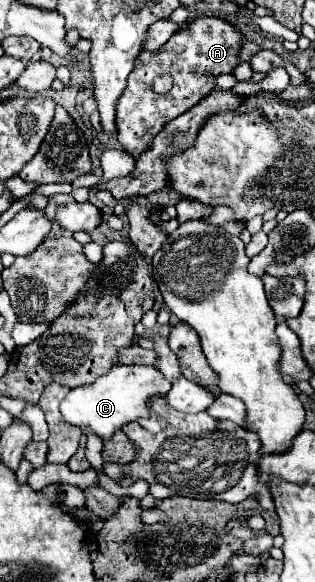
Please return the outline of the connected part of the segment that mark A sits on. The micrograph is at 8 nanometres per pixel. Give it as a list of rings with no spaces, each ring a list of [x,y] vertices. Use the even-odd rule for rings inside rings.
[[[198,16],[188,26],[180,28],[160,50],[140,52],[138,66],[130,72],[130,82],[116,104],[116,130],[120,146],[134,158],[152,148],[154,134],[162,130],[166,122],[190,110],[206,94],[216,88],[216,76],[232,74],[242,62],[238,52],[244,44],[244,36],[228,20],[216,16]],[[160,74],[170,74],[174,86],[168,94],[154,94],[152,82]]]

